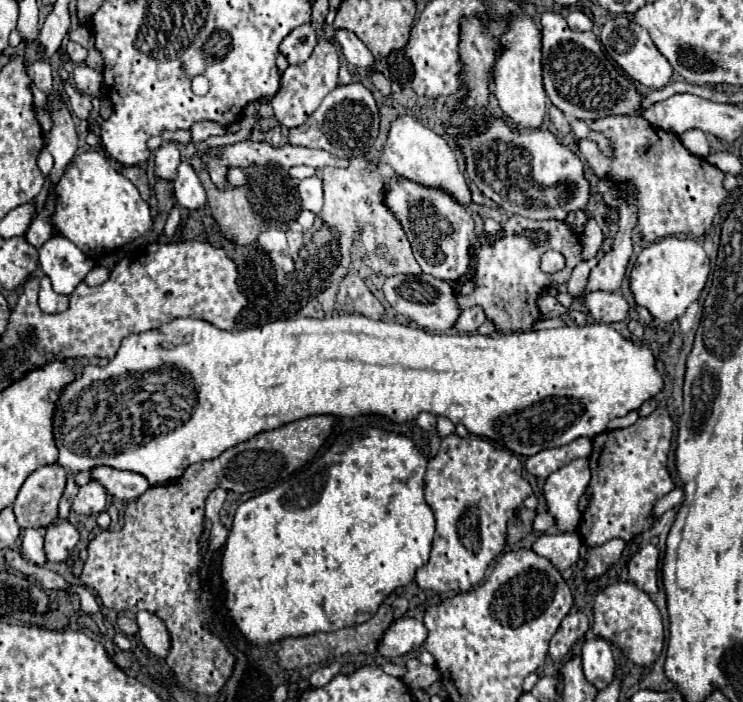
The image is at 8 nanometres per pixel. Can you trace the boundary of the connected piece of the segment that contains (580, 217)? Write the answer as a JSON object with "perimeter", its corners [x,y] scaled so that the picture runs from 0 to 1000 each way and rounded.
{"perimeter":[[[781,299],[781,302],[767,302],[764,308],[762,308],[762,319],[773,328],[773,330],[778,330],[778,333],[783,333],[783,328],[786,328],[786,319],[789,319],[789,305]]]}

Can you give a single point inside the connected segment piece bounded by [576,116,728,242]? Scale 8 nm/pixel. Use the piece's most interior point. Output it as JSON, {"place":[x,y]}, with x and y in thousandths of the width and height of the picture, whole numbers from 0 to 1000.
{"place":[913,275]}

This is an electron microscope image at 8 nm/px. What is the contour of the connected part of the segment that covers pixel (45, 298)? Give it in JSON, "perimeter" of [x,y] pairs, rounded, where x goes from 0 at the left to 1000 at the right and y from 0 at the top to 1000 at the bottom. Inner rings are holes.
{"perimeter":[[[59,393],[57,396],[57,405],[54,405],[54,439],[62,444],[62,447],[75,447],[75,444],[86,444],[92,439],[92,422],[86,419],[78,419],[73,416],[70,405],[67,405],[67,396]]]}

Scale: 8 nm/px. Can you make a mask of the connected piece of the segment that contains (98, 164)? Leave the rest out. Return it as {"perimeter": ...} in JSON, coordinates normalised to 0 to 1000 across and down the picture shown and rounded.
{"perimeter":[[[121,214],[105,219],[92,236],[75,268],[78,293],[70,308],[70,322],[81,330],[89,325],[89,339],[97,342],[116,365],[140,362],[175,348],[205,325],[199,288],[191,285],[186,268],[164,251],[143,222]]]}

